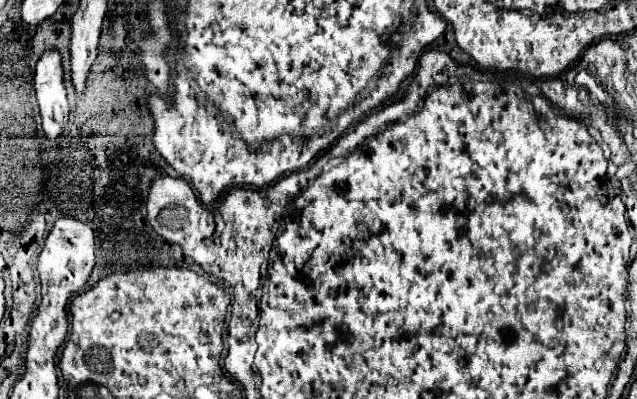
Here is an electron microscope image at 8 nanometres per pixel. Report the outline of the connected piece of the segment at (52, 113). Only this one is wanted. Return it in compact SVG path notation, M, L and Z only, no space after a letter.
M57 48L45 50L39 58L35 70L35 92L43 118L43 132L47 138L57 138L69 116L61 52Z

